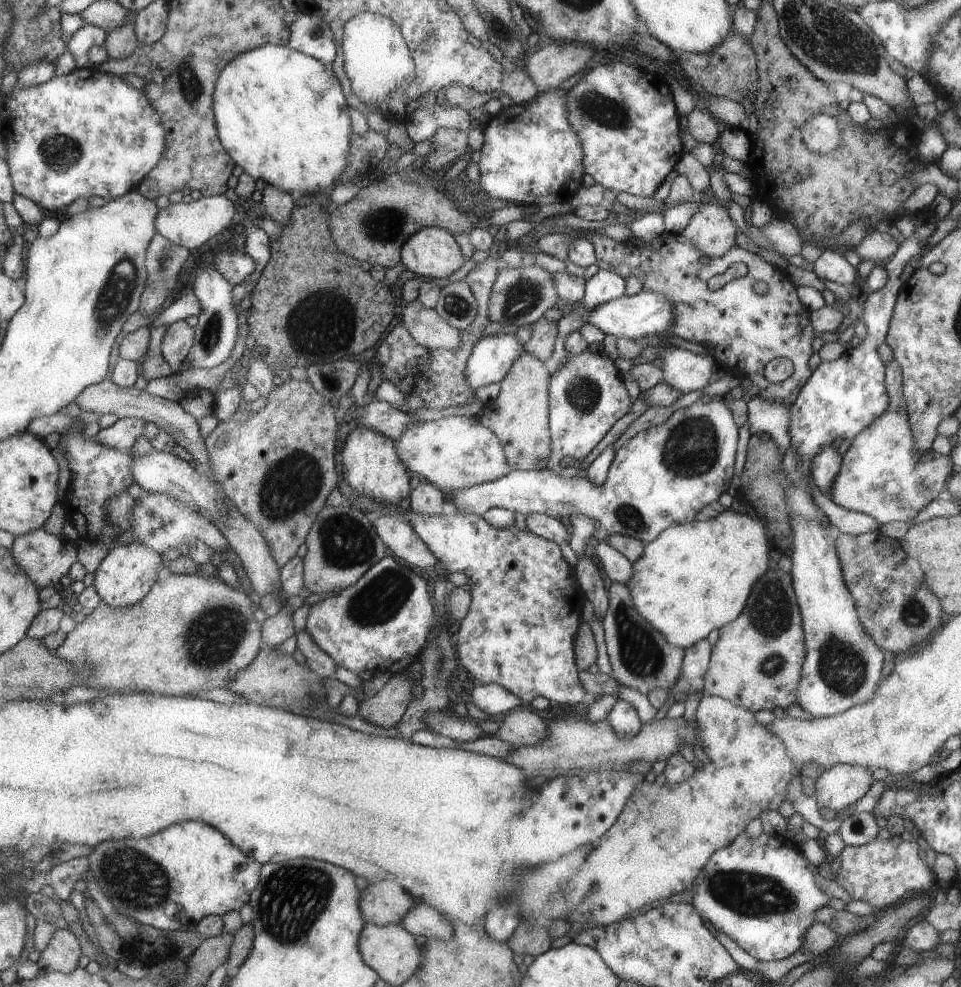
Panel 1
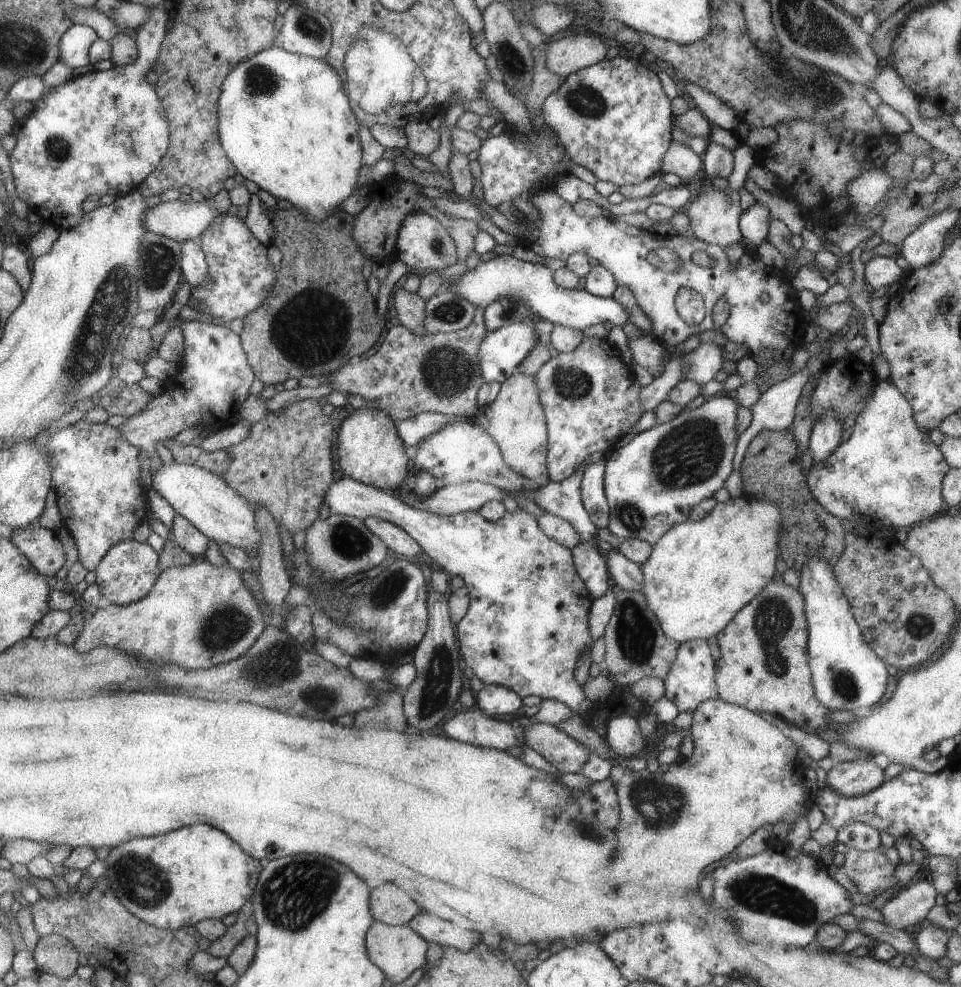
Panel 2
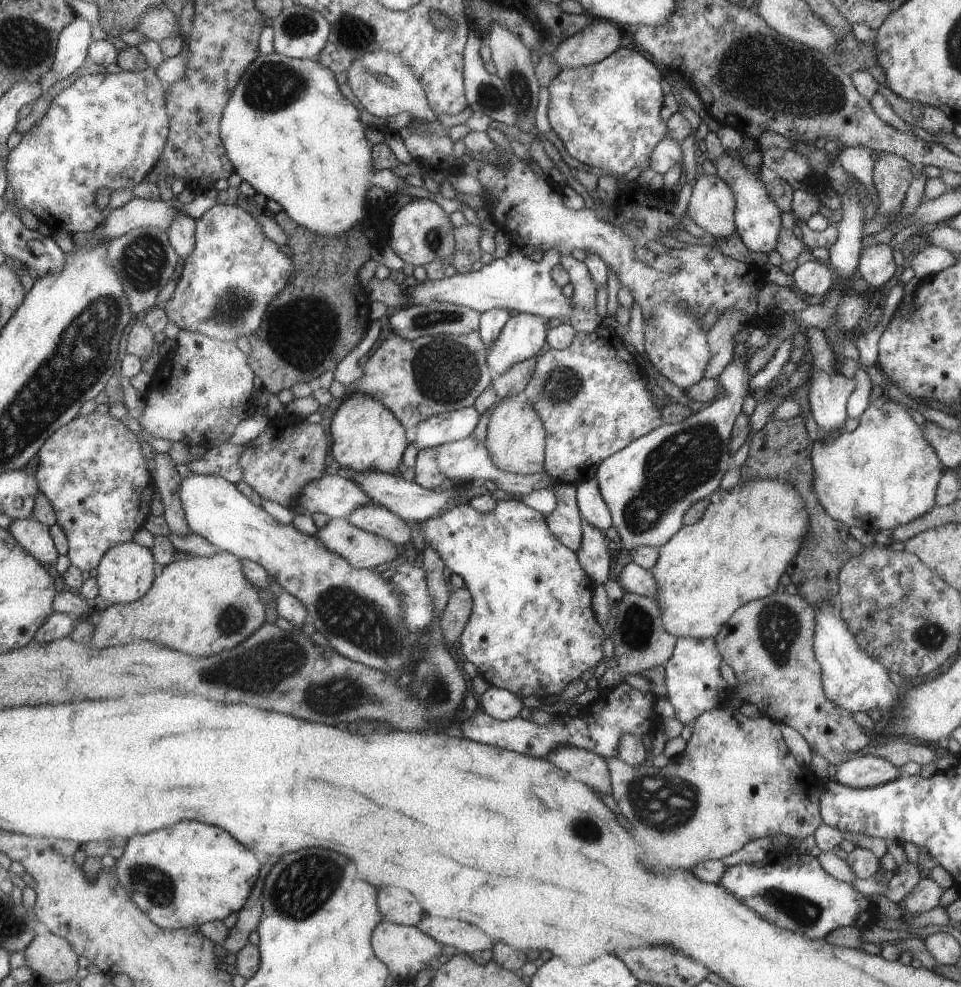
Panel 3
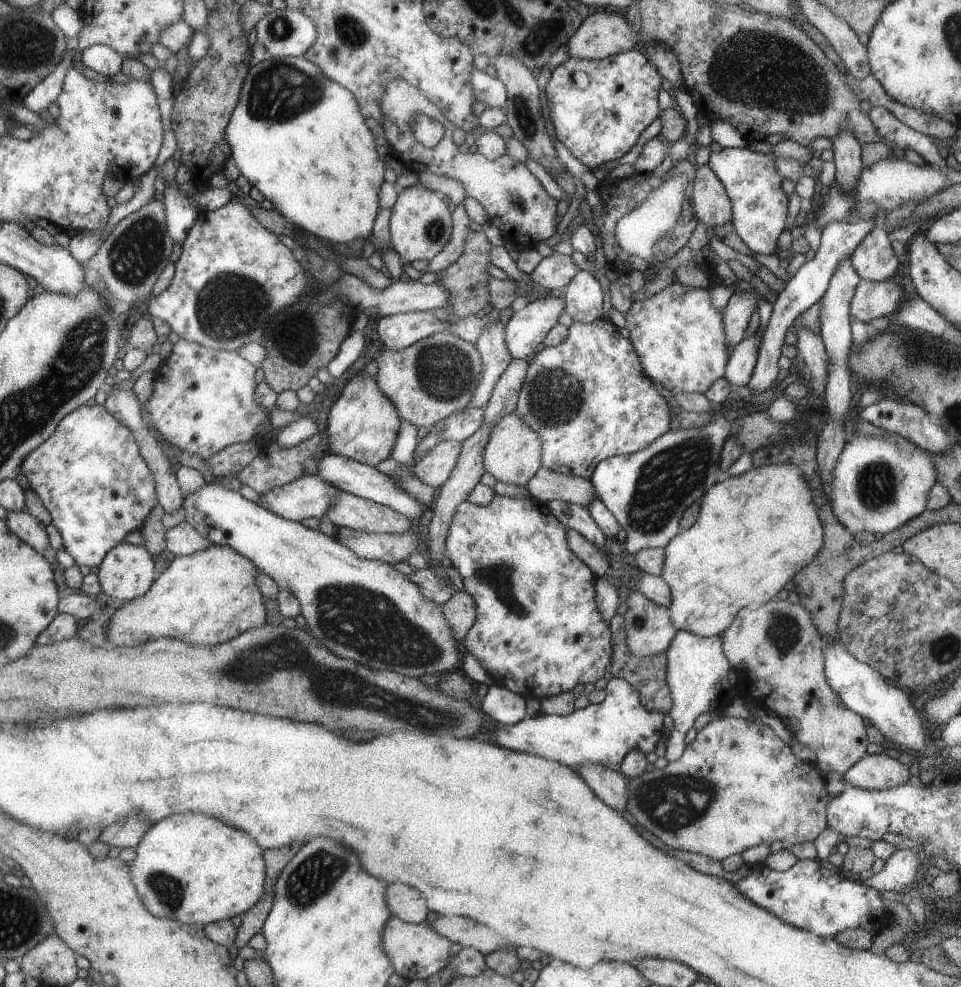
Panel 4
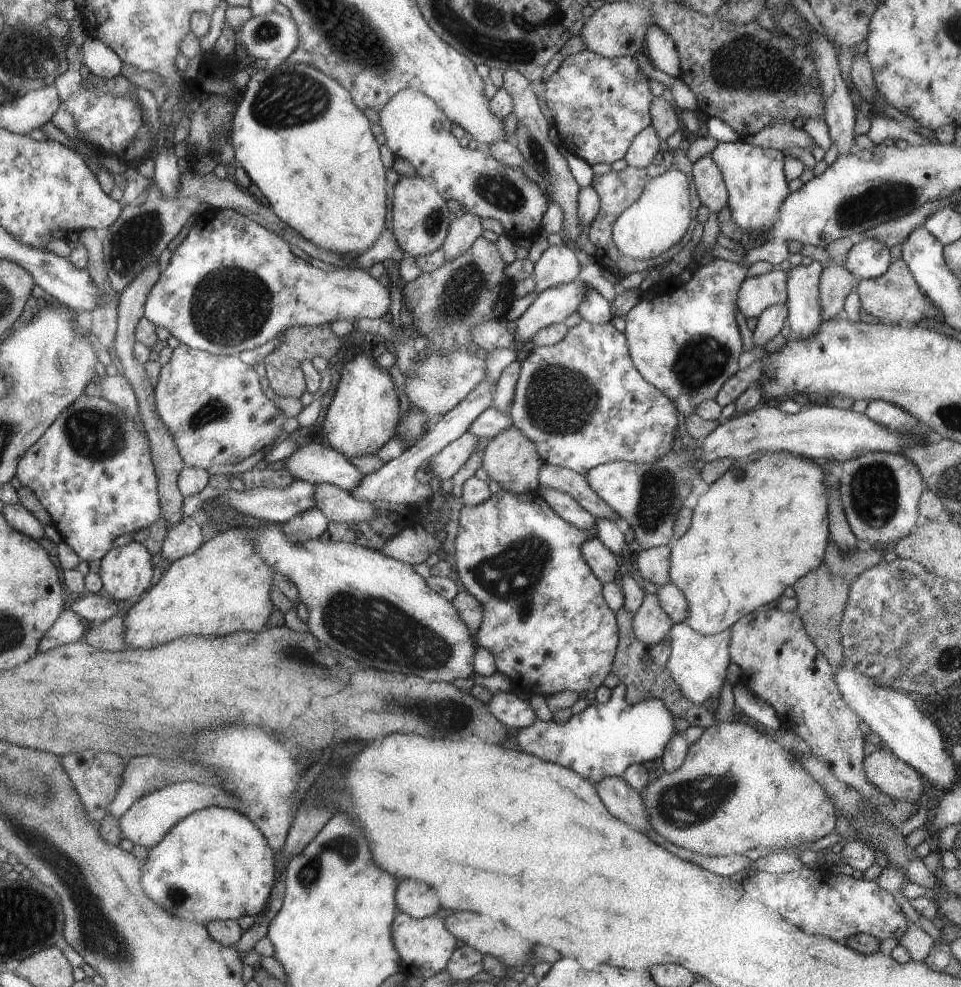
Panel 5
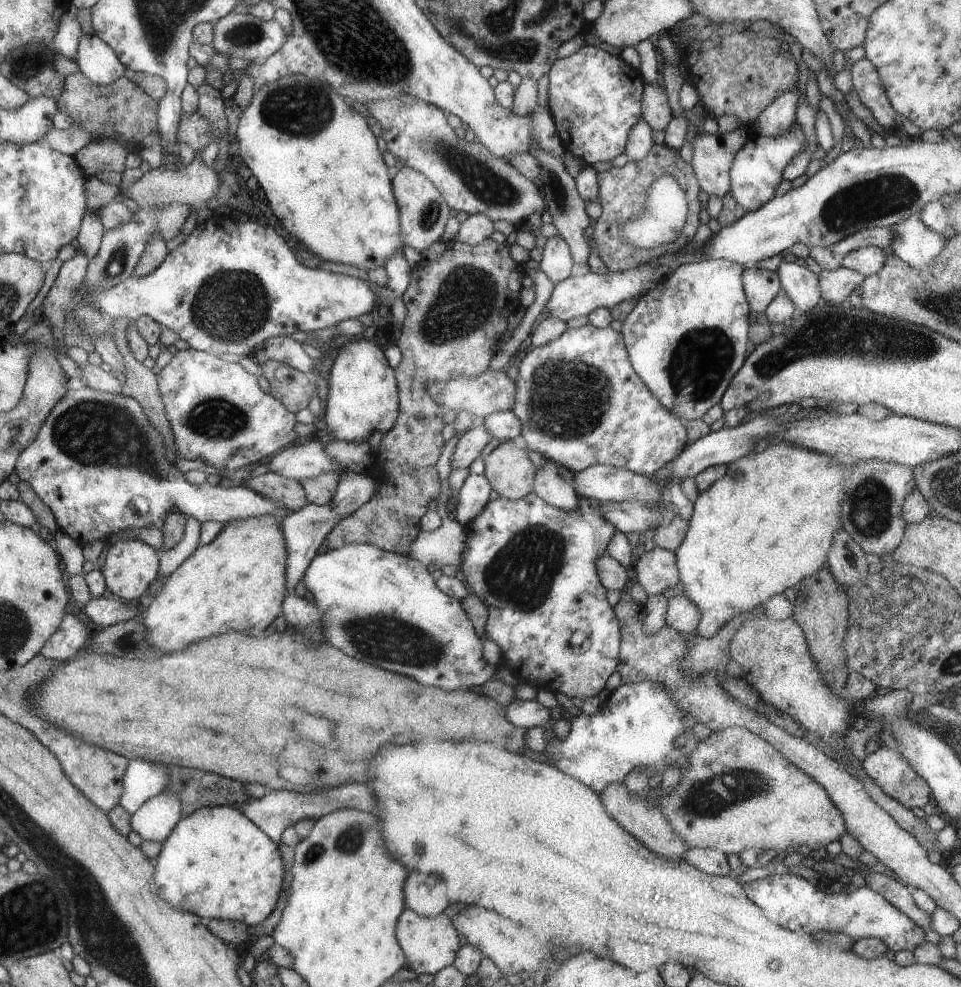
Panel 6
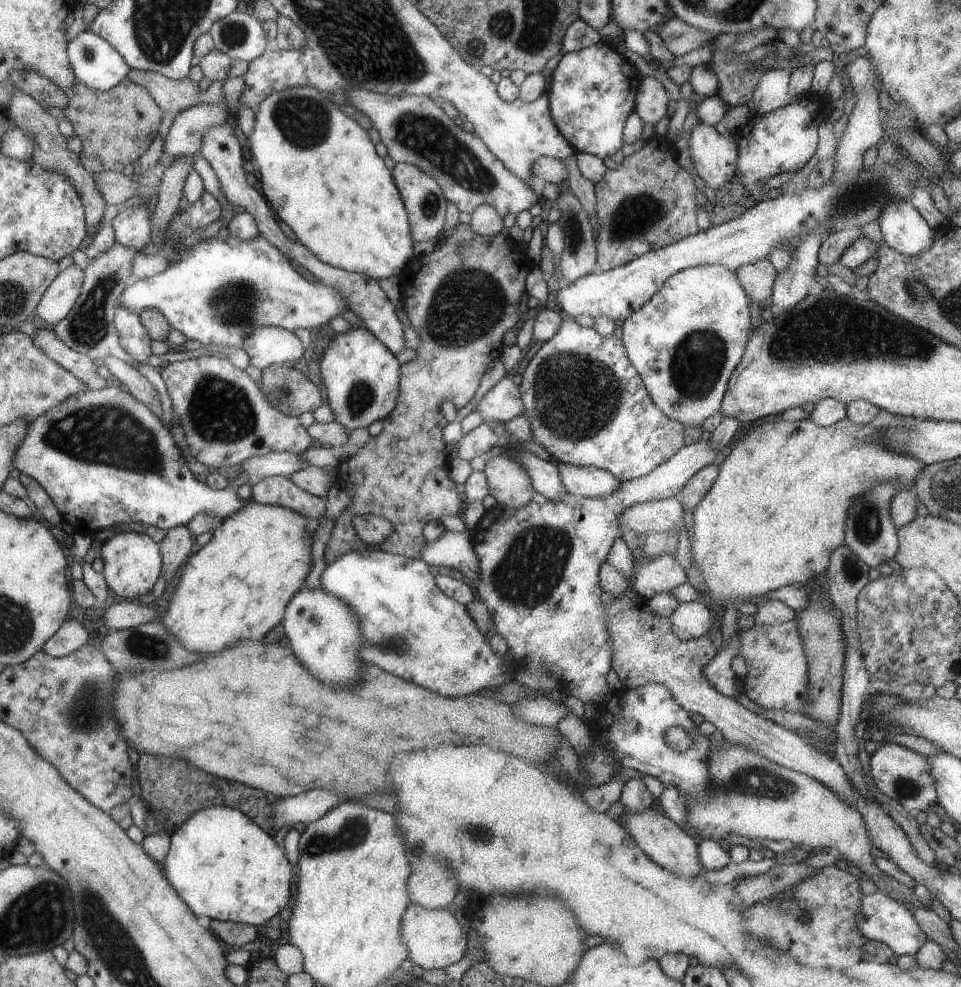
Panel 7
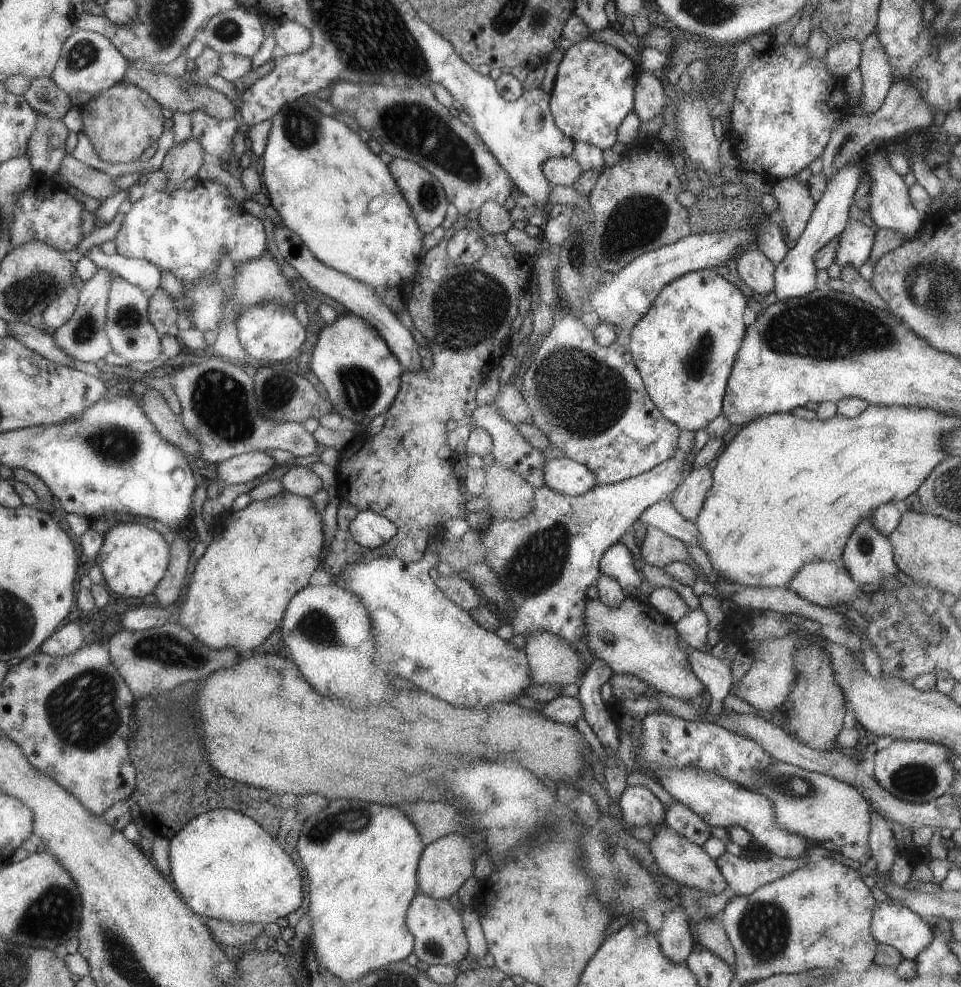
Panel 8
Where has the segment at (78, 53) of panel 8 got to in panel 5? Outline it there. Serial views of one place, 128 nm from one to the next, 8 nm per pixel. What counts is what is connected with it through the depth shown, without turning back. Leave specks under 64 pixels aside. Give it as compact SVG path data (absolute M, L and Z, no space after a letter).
M87 38L81 54L83 55L83 64L89 68L92 75L103 79L113 79L121 75L121 58L105 42Z

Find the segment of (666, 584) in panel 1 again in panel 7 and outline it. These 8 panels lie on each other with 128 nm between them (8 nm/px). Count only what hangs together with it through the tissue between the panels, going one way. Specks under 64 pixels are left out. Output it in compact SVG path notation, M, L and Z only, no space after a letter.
M885 410L880 412L873 418L872 422L865 425L855 425L846 417L839 422L827 427L817 427L808 419L797 422L784 422L776 418L771 424L765 422L761 428L765 428L765 432L760 432L761 428L750 429L748 434L744 436L742 441L737 442L725 460L718 466L719 473L711 489L693 506L693 526L684 536L684 542L689 546L689 554L691 560L699 571L699 577L703 580L703 586L699 588L699 598L701 602L707 602L714 607L714 617L709 631L706 633L710 637L710 642L715 649L720 648L721 644L721 623L724 609L727 606L737 605L738 603L749 601L753 597L763 598L768 592L781 588L786 585L804 585L807 580L812 580L817 575L821 575L828 568L828 560L833 550L837 549L844 543L844 524L847 520L848 508L852 501L863 492L869 490L877 479L893 479L896 482L896 488L911 488L910 484L915 482L915 478L925 464L917 461L916 458L909 457L908 454L901 454L891 450L885 446L885 442L881 440L884 428L893 424L899 419L898 416L892 416Z

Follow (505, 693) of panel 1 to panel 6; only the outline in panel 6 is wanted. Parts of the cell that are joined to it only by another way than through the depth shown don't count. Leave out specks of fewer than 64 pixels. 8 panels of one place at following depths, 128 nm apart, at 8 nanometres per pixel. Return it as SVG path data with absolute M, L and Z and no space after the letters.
M513 698L503 708L508 722L525 730L531 727L541 729L550 719L549 710L536 700L523 701Z

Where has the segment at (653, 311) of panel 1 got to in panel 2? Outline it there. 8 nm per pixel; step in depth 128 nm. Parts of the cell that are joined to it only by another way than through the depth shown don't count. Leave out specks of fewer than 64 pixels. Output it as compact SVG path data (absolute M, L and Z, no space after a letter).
M496 256L493 260L478 264L465 272L449 288L453 293L469 300L476 308L485 309L497 299L519 299L538 319L543 318L554 325L583 331L595 324L609 322L612 327L622 327L629 322L629 310L615 302L612 297L595 297L587 290L560 288L552 280L552 271L544 265L522 262L510 256Z

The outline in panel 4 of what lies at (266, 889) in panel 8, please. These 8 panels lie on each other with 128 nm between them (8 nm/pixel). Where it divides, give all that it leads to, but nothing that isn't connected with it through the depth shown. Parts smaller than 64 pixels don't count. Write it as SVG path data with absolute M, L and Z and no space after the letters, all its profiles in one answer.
M177 814L177 816L169 816L161 822L157 822L155 826L151 826L144 834L137 846L134 847L135 857L129 862L133 866L133 885L136 888L137 896L141 894L141 900L145 900L145 908L149 908L149 912L153 912L153 916L161 916L161 918L169 918L169 920L177 920L182 924L208 924L217 923L218 921L227 920L231 914L245 913L257 900L261 897L263 889L263 880L265 877L265 866L262 860L261 848L253 842L252 838L247 834L240 832L239 829L232 828L231 825L219 822L217 818L211 816L203 816L203 814Z

